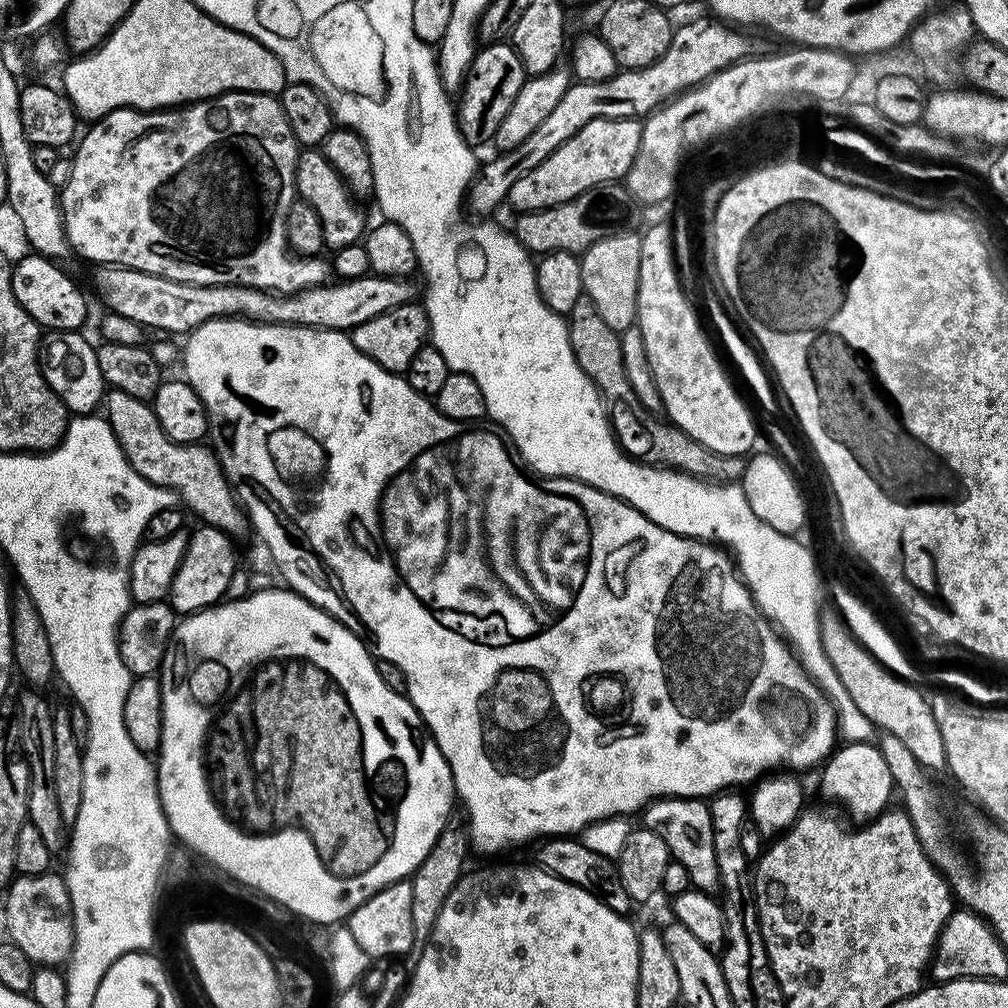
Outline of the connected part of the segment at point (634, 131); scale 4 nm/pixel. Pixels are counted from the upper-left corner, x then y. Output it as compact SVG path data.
M637 119L631 120L595 120L590 122L574 138L570 138L557 152L552 155L543 168L536 168L526 178L522 178L512 187L510 204L516 208L524 208L528 200L533 200L534 205L544 206L549 203L548 199L560 188L560 200L569 202L576 197L585 195L593 190L599 189L599 184L608 184L611 180L623 181L631 171L636 161L636 155L640 149L641 123Z

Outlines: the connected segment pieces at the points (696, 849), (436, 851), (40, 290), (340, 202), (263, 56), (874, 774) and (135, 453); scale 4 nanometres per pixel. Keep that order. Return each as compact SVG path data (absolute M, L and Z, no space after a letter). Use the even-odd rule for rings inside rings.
M670 796L657 798L643 809L643 827L653 828L668 843L675 863L686 866L691 876L702 876L695 887L702 892L715 893L718 888L720 871L714 854L714 834L712 833L712 809L703 799Z
M456 816L449 817L447 826L436 839L430 854L426 856L410 877L412 946L416 950L423 949L424 945L428 943L434 922L438 918L450 890L454 890L454 886L459 882L465 871L464 862L468 852L470 853L470 832L465 823L457 818Z
M31 254L14 264L12 269L12 285L14 298L34 318L34 322L41 329L52 331L52 334L66 332L80 332L84 327L84 320L90 315L88 304L80 293L80 288L59 268L61 266L55 259Z
M301 151L300 159L296 162L296 190L299 199L318 214L322 222L324 243L329 249L339 250L361 243L366 232L364 216L360 213L359 206L352 204L353 197L348 185L336 173L336 167L324 157L323 151Z
M174 2L148 4L145 8L134 6L128 11L127 24L128 32L112 31L100 47L77 57L64 70L61 84L63 93L71 102L77 117L83 121L95 122L120 108L158 112L200 100L211 100L226 92L265 92L276 96L288 85L285 68L272 51L261 47L256 41L249 41L243 32L218 23L194 2L186 6L178 6Z
M848 742L843 746L823 765L820 788L830 799L845 804L849 814L860 820L856 822L871 822L889 807L888 799L894 793L890 766L886 766L886 758L874 744Z
M115 390L106 396L106 419L116 435L124 457L130 462L132 469L151 484L166 488L176 493L177 497L196 516L201 516L203 523L210 528L227 532L233 538L239 538L244 528L249 527L248 517L236 498L235 492L224 471L220 468L220 460L211 447L200 444L175 444L162 430L158 418L154 414L151 403Z

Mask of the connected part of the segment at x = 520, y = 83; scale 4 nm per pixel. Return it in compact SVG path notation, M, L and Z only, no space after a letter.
M507 41L494 42L484 47L477 53L469 76L465 79L462 88L464 94L460 104L458 102L457 117L461 127L461 135L473 146L479 145L480 138L485 134L486 128L482 116L490 120L491 127L499 127L505 114L515 102L517 95L528 81L528 75L521 62L520 55L511 43Z

